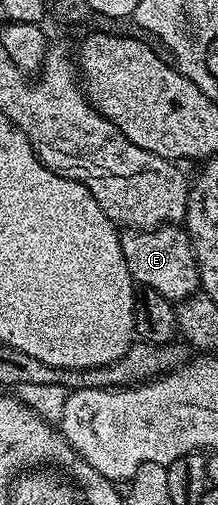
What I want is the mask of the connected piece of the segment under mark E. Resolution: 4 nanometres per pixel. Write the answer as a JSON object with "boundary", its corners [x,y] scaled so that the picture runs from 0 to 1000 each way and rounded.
{"boundary":[[[812,444],[739,446],[729,453],[578,453],[555,463],[560,495],[569,497],[569,521],[587,521],[587,537],[606,552],[656,572],[734,576],[752,592],[803,600],[835,596],[853,588],[885,588],[913,578],[917,558],[908,552],[908,517],[890,509],[890,491],[872,479],[849,451]]]}

